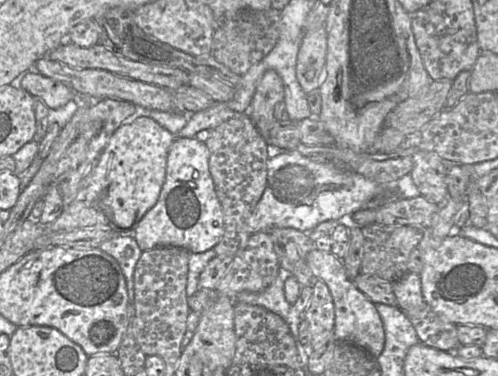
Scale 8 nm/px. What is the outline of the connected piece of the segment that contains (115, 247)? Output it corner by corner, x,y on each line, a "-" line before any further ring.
118,235
106,240
99,248
118,262
126,281
129,301
132,303
134,269
143,251
135,238
127,235

